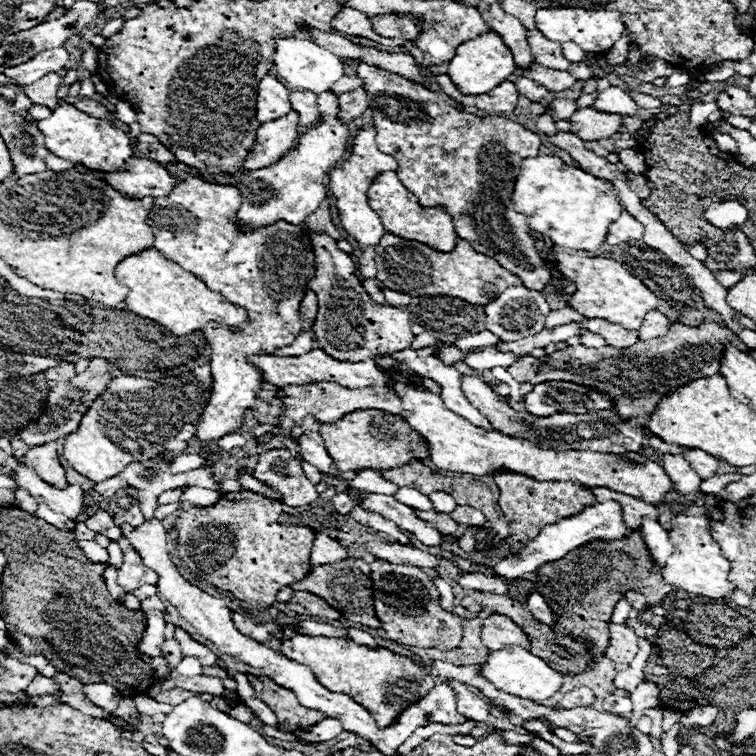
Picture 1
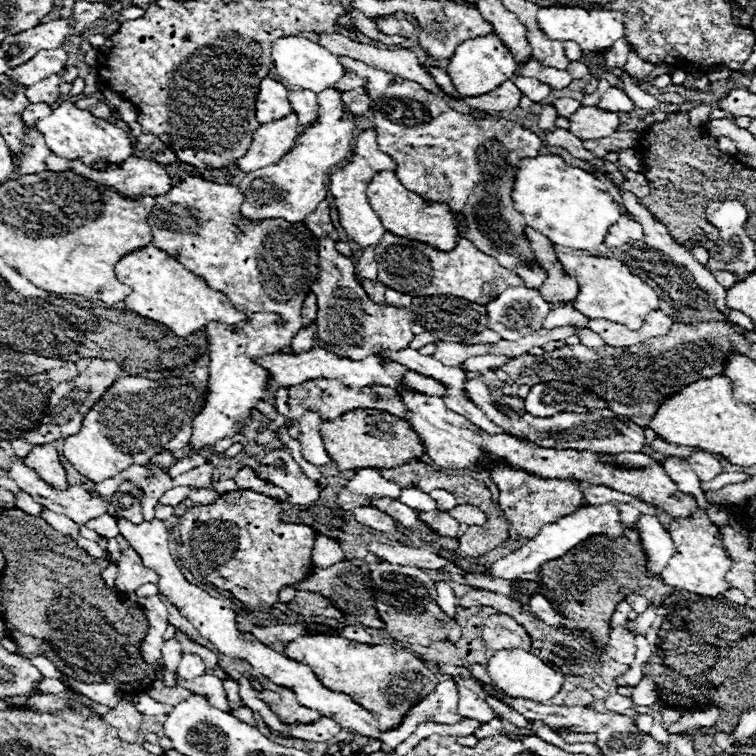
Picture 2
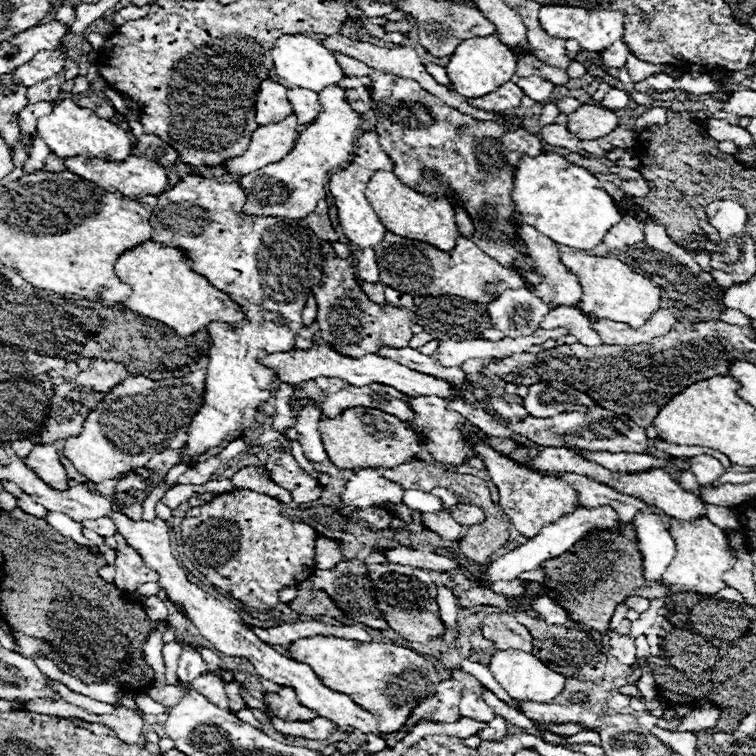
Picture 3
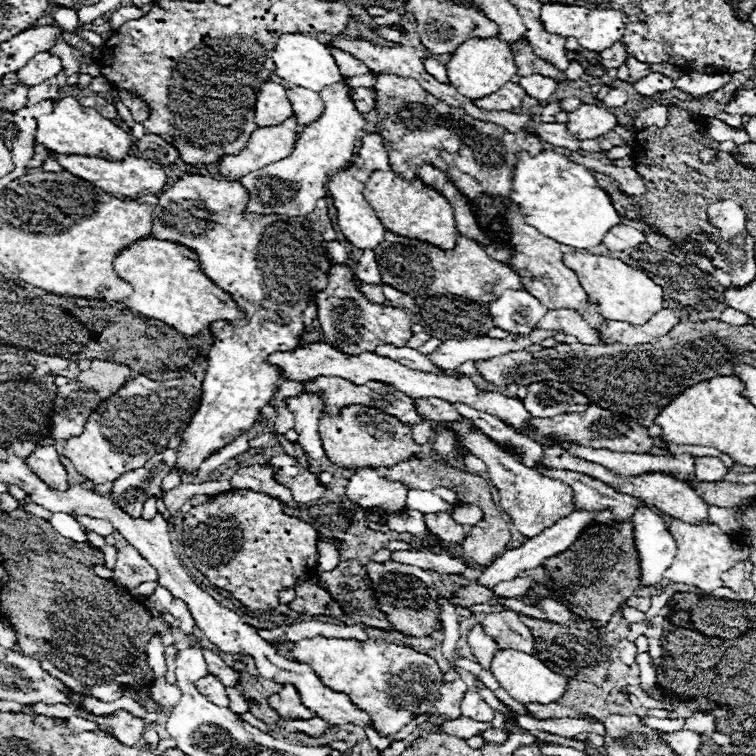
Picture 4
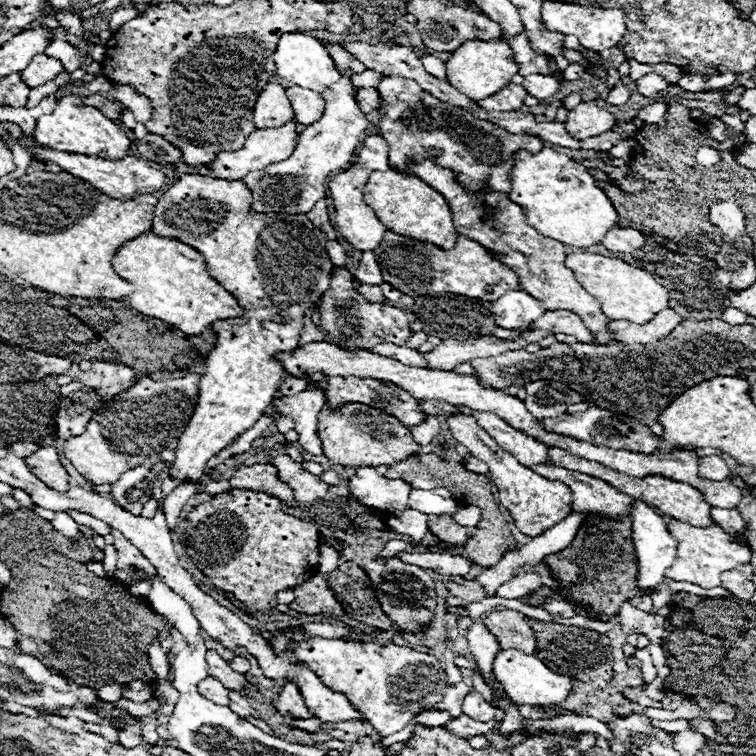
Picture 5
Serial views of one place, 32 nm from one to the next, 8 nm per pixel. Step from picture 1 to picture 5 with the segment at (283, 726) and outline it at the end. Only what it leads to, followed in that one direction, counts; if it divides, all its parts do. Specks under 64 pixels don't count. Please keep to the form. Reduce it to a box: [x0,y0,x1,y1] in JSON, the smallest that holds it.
[272,682,312,718]

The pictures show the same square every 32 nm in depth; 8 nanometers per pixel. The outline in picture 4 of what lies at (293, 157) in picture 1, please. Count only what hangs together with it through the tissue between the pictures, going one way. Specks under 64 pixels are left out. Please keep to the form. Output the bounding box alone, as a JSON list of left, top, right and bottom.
[240,84,366,218]

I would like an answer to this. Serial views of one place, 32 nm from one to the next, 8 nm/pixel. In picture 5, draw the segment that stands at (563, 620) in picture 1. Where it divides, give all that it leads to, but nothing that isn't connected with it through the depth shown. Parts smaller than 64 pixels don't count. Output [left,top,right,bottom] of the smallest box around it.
[544,518,654,620]

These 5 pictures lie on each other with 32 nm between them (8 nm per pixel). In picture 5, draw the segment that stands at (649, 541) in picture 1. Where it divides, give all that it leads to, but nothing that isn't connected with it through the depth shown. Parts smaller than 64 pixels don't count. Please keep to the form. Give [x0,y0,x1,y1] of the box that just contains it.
[630,500,676,588]

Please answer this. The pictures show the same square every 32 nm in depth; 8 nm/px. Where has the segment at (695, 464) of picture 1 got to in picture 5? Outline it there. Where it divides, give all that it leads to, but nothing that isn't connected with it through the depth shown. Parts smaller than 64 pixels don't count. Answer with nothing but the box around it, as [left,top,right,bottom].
[698,456,730,480]

